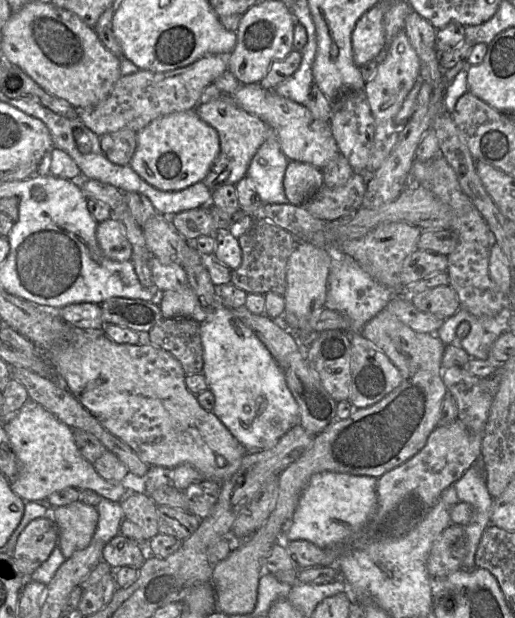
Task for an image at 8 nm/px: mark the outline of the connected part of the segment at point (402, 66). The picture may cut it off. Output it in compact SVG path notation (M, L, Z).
M405 31L399 32L389 45L386 58L377 65L374 76L365 84L364 93L375 121L374 142L365 172L360 173L369 181L395 147L400 128L395 118L403 102L420 75L420 59Z

